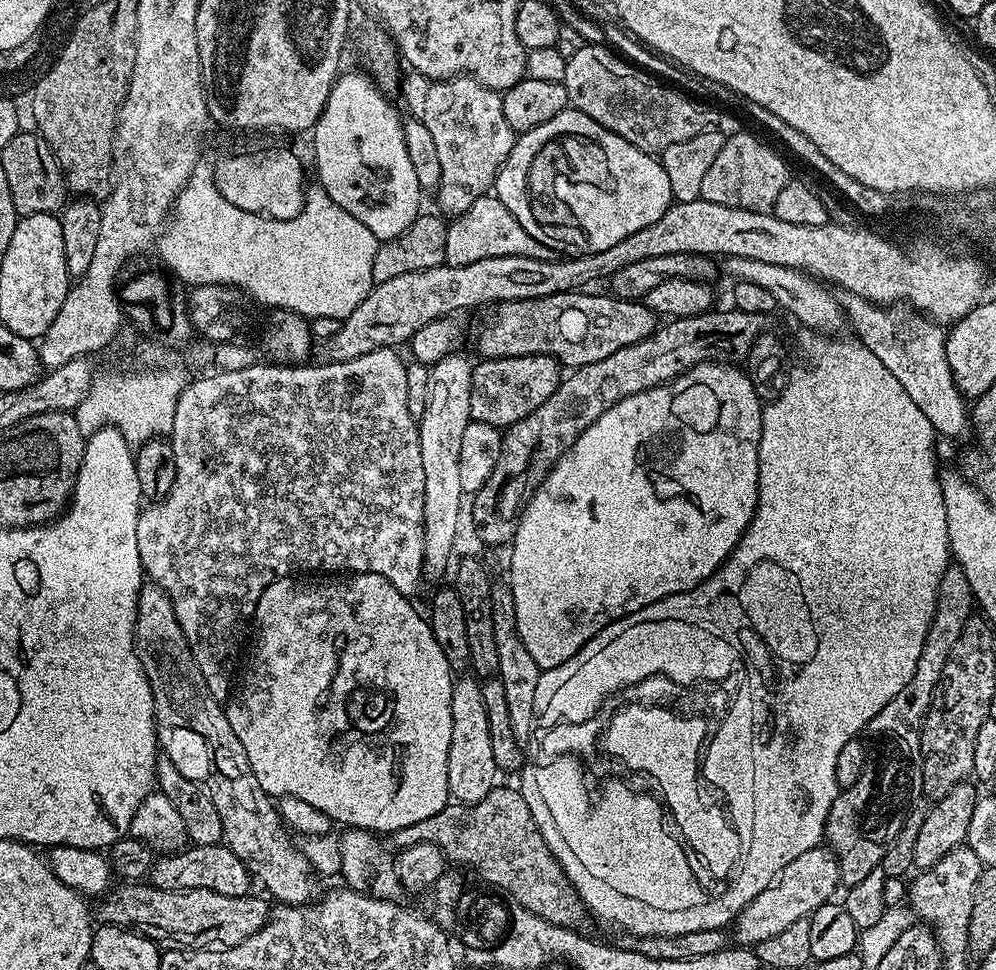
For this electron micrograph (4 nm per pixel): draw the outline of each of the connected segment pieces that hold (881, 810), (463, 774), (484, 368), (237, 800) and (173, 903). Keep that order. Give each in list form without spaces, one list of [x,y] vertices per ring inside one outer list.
[[[949,566],[942,574],[942,582],[936,588],[936,613],[928,627],[926,642],[914,670],[914,678],[874,718],[870,718],[862,736],[866,741],[870,758],[865,759],[864,769],[854,786],[841,790],[830,806],[826,840],[834,849],[840,875],[845,885],[862,882],[870,870],[880,867],[892,839],[902,830],[902,822],[908,817],[908,809],[917,799],[922,786],[922,762],[920,761],[920,734],[908,724],[923,725],[932,695],[936,693],[942,670],[948,661],[958,634],[974,616],[974,597],[966,574],[958,566]]]
[[[464,674],[452,686],[448,794],[458,804],[482,802],[482,798],[486,798],[486,794],[490,794],[490,790],[498,784],[498,769],[490,747],[490,722],[486,718],[486,702],[480,685],[481,681],[475,675]]]
[[[506,356],[497,360],[481,359],[472,370],[470,382],[470,414],[472,419],[506,429],[514,422],[526,418],[560,384],[561,365],[552,356]]]
[[[250,762],[244,764],[244,780],[236,780],[236,784],[212,784],[212,791],[207,794],[209,798],[216,796],[218,814],[224,827],[223,843],[248,865],[248,871],[255,879],[257,876],[264,883],[265,890],[269,892],[267,895],[284,906],[309,903],[313,899],[314,869],[307,855],[292,845],[273,797],[258,786],[258,778]]]
[[[124,882],[120,889],[109,891],[103,897],[104,905],[100,912],[103,923],[116,924],[120,928],[131,928],[153,940],[156,945],[168,950],[204,950],[217,940],[220,948],[233,948],[250,934],[258,934],[262,926],[270,919],[270,904],[267,899],[259,900],[255,894],[247,896],[227,896],[226,894],[214,894],[214,890],[186,890],[185,892],[171,892],[170,890],[156,889],[149,882]]]

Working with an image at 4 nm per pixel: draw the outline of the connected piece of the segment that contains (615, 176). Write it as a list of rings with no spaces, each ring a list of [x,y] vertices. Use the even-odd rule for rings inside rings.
[[[571,106],[565,108],[563,112],[554,114],[554,118],[550,118],[550,122],[542,122],[542,126],[534,126],[534,130],[521,132],[517,135],[516,145],[510,150],[510,158],[506,158],[506,162],[500,167],[500,172],[496,176],[494,194],[504,203],[506,210],[510,210],[510,214],[514,214],[514,218],[518,218],[522,230],[526,230],[526,234],[538,238],[538,242],[542,242],[542,246],[552,249],[553,253],[567,254],[568,256],[585,256],[598,250],[610,250],[610,246],[622,242],[622,238],[630,238],[630,234],[642,230],[642,226],[650,226],[654,222],[658,222],[658,218],[662,218],[662,214],[666,214],[666,210],[674,202],[670,190],[670,178],[666,178],[666,170],[660,165],[659,159],[655,155],[638,150],[618,134],[614,134],[603,128],[598,122],[594,122],[594,118],[582,114],[577,108]]]

